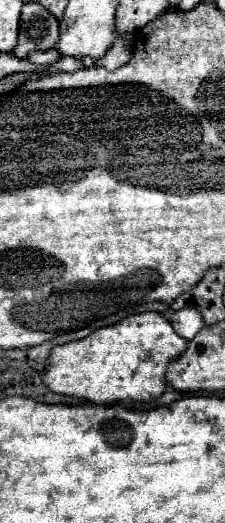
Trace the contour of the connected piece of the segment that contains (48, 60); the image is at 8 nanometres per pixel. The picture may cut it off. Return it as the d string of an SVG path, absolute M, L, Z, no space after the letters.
M46 50L46 52L30 52L30 62L34 64L52 64L60 60L60 54L56 50Z

